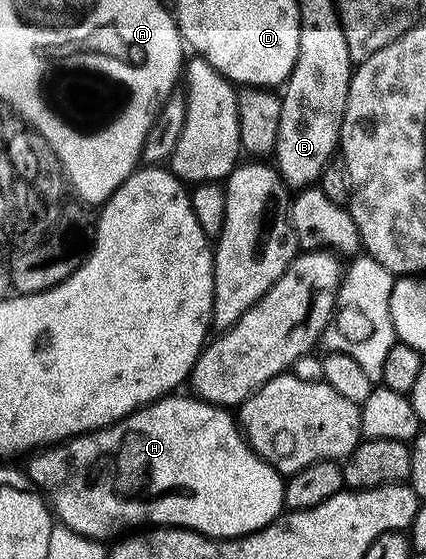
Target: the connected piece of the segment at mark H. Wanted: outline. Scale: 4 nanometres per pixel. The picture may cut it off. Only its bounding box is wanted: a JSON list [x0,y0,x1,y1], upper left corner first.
[25,392,284,540]

